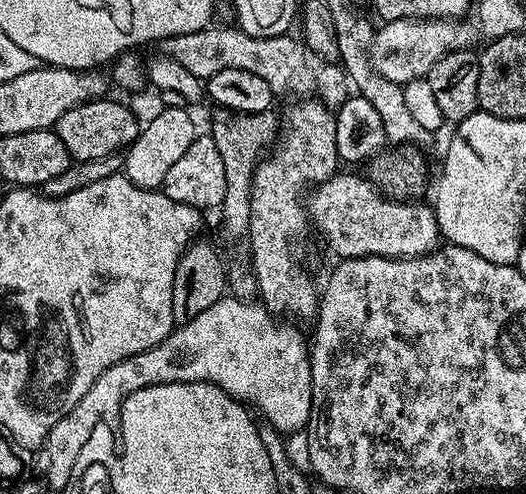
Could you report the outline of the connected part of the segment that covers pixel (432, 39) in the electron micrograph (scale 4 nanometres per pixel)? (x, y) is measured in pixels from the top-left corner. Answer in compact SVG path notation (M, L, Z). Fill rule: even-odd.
M402 18L396 22L383 22L371 41L371 64L378 74L385 76L385 80L400 84L414 82L420 75L427 75L433 64L437 64L437 60L454 50L465 50L472 45L471 41L478 36L479 30L475 26L466 26L465 23L463 20L446 18ZM418 54L419 62L415 59Z

